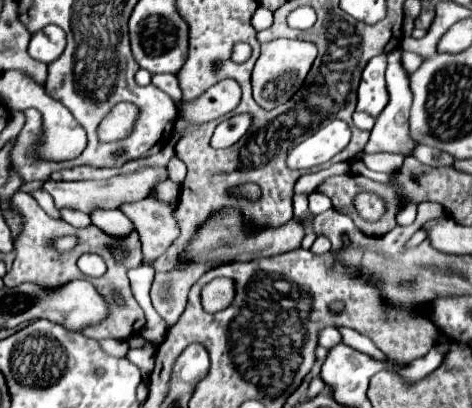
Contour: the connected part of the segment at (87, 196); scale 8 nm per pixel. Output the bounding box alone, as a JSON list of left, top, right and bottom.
[43,166,169,214]

